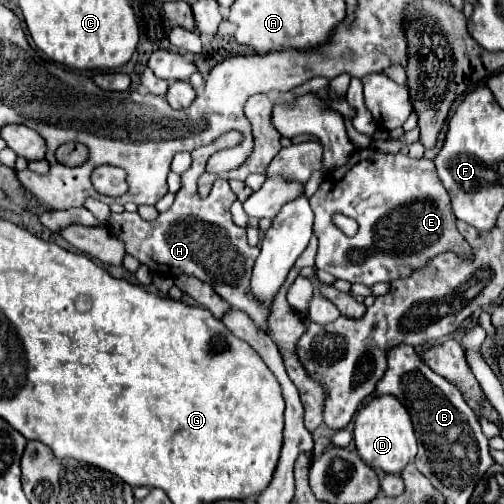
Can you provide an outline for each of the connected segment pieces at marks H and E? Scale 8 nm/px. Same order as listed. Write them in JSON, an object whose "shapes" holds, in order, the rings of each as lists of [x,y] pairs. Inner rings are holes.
{"shapes":[[[[222,136],[214,144],[192,152],[192,166],[182,174],[182,188],[176,192],[172,208],[162,212],[156,220],[146,222],[138,212],[112,212],[108,230],[126,244],[128,254],[138,258],[150,270],[172,278],[178,274],[200,278],[202,282],[210,284],[232,308],[246,312],[256,326],[266,330],[266,318],[270,310],[262,308],[250,294],[250,274],[260,248],[250,246],[246,240],[246,228],[236,226],[232,220],[230,206],[236,200],[232,188],[226,182],[214,182],[208,198],[200,198],[196,192],[196,180],[204,172],[208,156],[226,146],[230,146],[228,136]]],[[[360,148],[354,150],[348,160],[348,170],[340,176],[330,174],[318,192],[310,198],[310,206],[314,212],[313,233],[318,238],[316,252],[316,268],[330,272],[340,280],[348,280],[350,284],[360,282],[364,286],[374,286],[378,282],[398,280],[402,276],[410,276],[410,272],[428,264],[434,256],[442,252],[458,252],[458,228],[456,216],[450,206],[450,196],[442,186],[434,162],[430,158],[408,158],[404,154],[384,154],[376,148]],[[344,212],[358,222],[358,234],[346,236],[332,224],[332,214]]]]}

